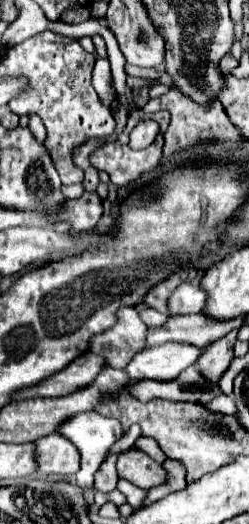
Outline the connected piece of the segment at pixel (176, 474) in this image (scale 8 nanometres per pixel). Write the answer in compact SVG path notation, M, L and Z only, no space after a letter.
M166 459L163 467L168 473L167 480L164 484L154 487L148 491L148 499L146 499L146 503L144 503L144 505L150 505L171 493L181 491L186 488L186 469L180 462Z

